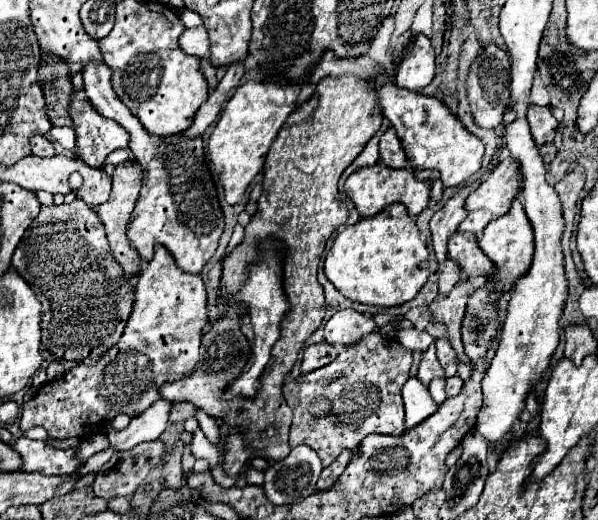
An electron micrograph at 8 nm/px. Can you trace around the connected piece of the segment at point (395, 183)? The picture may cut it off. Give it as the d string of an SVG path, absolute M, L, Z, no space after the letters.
M372 165L358 169L346 179L346 195L356 205L360 217L374 217L382 209L390 207L392 203L404 203L410 217L418 217L430 201L430 185L426 181L418 181L412 169L390 169L386 165Z

